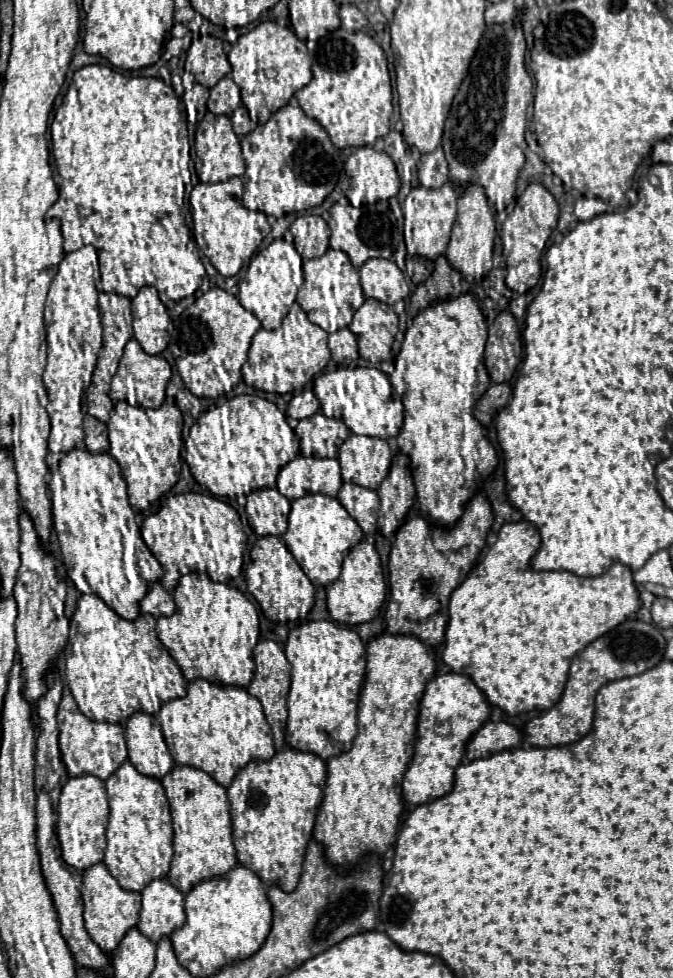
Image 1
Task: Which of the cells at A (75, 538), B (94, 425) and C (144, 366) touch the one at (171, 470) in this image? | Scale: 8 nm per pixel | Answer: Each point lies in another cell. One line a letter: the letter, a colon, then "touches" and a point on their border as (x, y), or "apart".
A: touches (124, 480)
B: touches (108, 437)
C: touches (139, 406)

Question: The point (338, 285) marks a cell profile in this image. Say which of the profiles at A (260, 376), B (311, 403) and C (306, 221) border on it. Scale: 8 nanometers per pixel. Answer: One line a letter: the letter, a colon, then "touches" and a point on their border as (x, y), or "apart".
A: touches (310, 320)
B: apart
C: touches (317, 256)

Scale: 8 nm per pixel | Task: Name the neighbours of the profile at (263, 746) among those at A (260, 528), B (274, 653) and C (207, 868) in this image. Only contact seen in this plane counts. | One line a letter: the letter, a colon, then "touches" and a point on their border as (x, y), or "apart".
A: apart
B: touches (264, 715)
C: touches (204, 772)

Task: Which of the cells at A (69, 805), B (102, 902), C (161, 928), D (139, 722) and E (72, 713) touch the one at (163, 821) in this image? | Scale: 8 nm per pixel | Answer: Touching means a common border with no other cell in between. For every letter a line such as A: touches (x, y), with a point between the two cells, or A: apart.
A: touches (107, 820)
B: touches (117, 880)
C: touches (153, 879)
D: touches (142, 772)
E: touches (115, 770)

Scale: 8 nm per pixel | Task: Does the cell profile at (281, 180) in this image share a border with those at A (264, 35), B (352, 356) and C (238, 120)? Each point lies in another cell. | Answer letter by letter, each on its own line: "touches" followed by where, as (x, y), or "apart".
A: touches (273, 114)
B: apart
C: touches (249, 132)

